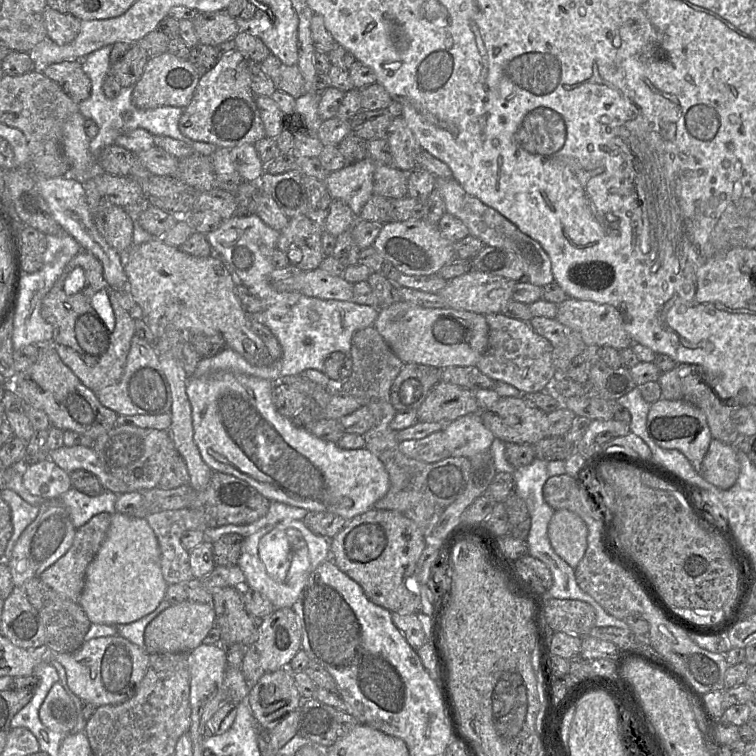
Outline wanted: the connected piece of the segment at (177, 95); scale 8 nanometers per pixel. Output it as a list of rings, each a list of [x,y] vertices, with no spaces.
[[[169,52],[149,58],[141,78],[133,86],[132,103],[141,110],[164,106],[184,109],[191,102],[200,77],[188,59],[178,58]]]

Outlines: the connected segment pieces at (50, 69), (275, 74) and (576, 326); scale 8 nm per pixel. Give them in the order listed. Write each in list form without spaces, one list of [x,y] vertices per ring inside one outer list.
[[[81,60],[52,64],[43,70],[45,76],[60,85],[77,104],[90,96],[91,81],[83,69]]]
[[[270,54],[260,63],[260,68],[273,81],[276,90],[283,91],[294,99],[306,93],[306,83],[297,65],[287,66]]]
[[[567,298],[557,304],[555,319],[577,332],[586,346],[610,346],[617,350],[622,350],[634,344],[633,339],[624,328],[624,321],[620,311],[610,304]]]

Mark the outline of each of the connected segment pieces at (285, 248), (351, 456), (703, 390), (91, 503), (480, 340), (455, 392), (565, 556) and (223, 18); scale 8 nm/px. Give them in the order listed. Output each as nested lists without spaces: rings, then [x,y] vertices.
[[[306,215],[291,218],[280,231],[277,249],[286,253],[291,266],[302,271],[315,270],[325,258],[322,233],[319,225]]]
[[[219,372],[205,377],[189,377],[186,384],[187,398],[191,406],[193,425],[193,441],[196,444],[202,460],[215,472],[222,472],[239,478],[271,502],[281,502],[290,506],[309,511],[330,512],[347,521],[374,508],[375,503],[383,498],[389,490],[389,475],[383,463],[365,447],[356,450],[345,450],[335,442],[325,441],[309,432],[306,428],[296,427],[290,418],[279,414],[272,400],[273,382],[267,379],[248,376],[234,372]]]
[[[677,364],[672,370],[661,373],[657,382],[660,385],[662,398],[667,400],[684,400],[700,408],[707,419],[711,435],[714,439],[727,444],[734,444],[738,432],[736,431],[732,413],[734,407],[722,401],[705,380],[703,370],[694,364]]]
[[[75,488],[61,495],[59,502],[65,507],[73,526],[77,529],[100,513],[115,512],[118,495],[108,490],[98,496],[89,496]]]
[[[400,301],[379,309],[373,327],[404,364],[443,369],[476,366],[488,346],[489,326],[485,315],[452,308],[423,308]]]
[[[442,381],[429,391],[416,410],[418,422],[448,424],[479,411],[480,407],[473,391]]]
[[[567,509],[555,510],[547,534],[555,553],[575,569],[587,549],[588,528],[583,519]]]
[[[226,10],[199,12],[192,22],[199,43],[205,45],[216,47],[239,33],[235,19]]]

